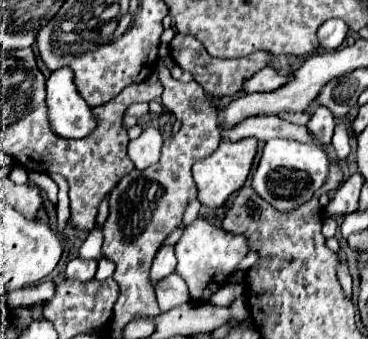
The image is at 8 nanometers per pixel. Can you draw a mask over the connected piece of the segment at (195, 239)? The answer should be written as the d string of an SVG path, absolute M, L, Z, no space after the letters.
M199 218L191 226L185 228L181 240L175 244L175 256L177 256L177 274L187 282L189 296L193 302L209 302L209 298L225 284L229 282L231 274L239 266L239 262L249 252L249 240L245 236L237 236L233 232L225 232L211 222Z

